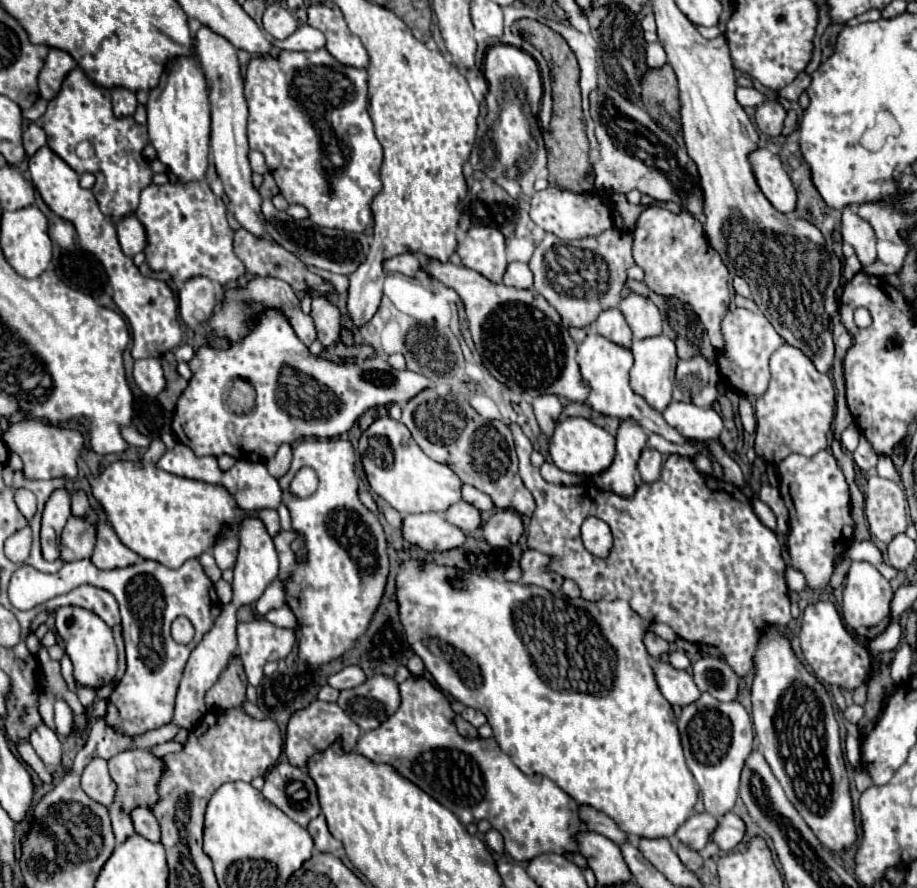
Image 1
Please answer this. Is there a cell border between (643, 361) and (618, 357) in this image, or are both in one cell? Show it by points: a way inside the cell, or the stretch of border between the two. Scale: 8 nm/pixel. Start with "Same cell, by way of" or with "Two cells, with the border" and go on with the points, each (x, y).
Two cells, with the border (631, 349), (633, 366), (629, 373), (630, 386), (654, 410), (662, 413)

